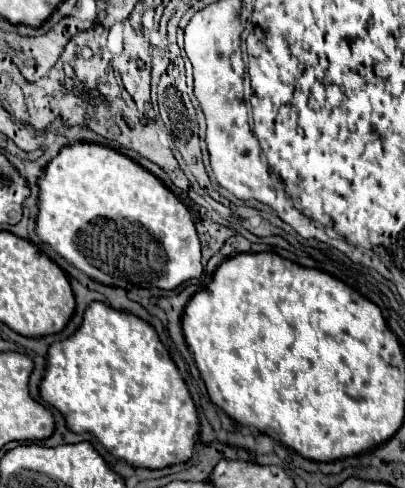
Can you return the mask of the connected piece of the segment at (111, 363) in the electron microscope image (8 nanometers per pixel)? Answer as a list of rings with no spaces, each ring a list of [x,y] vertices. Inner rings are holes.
[[[92,302],[84,310],[80,328],[70,338],[54,342],[48,348],[40,396],[64,416],[68,430],[94,434],[112,456],[134,468],[166,468],[186,462],[192,456],[200,424],[196,406],[176,364],[150,324],[104,302]]]

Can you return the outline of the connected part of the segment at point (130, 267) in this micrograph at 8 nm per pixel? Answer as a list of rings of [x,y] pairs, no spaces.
[[[92,142],[68,144],[50,160],[38,188],[36,234],[58,256],[92,280],[124,290],[132,290],[134,286],[172,290],[202,274],[200,242],[190,212],[154,174],[128,156]]]

